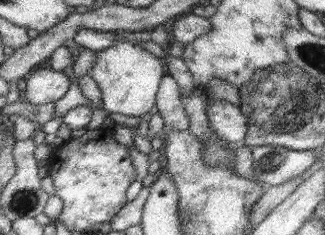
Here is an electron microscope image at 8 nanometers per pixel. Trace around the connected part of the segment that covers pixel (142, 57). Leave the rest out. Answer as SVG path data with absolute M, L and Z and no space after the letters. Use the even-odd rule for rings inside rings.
M109 32L112 42L108 49L97 52L93 69L88 73L101 90L102 108L110 113L121 113L129 117L147 116L147 111L155 107L155 95L162 85L163 61L135 43L131 38L117 40L117 32Z

